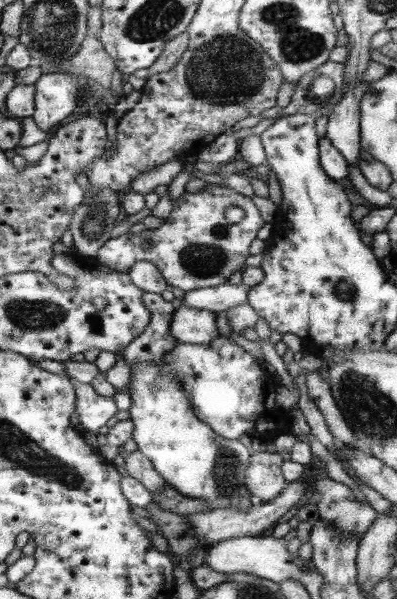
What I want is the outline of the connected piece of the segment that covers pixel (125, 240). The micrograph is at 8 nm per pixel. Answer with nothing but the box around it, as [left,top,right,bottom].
[96,182,265,292]

